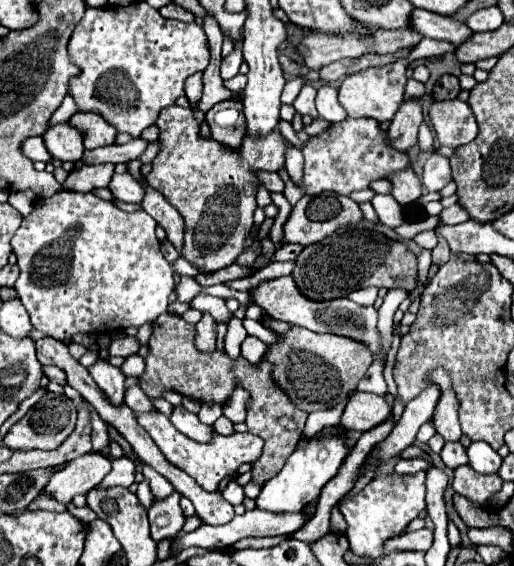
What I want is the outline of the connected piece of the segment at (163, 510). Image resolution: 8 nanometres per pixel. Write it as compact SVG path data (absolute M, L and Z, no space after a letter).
M172 493L166 499L154 499L148 509L148 519L152 539L162 541L168 537L176 537L186 523L186 515L180 509L180 493Z

